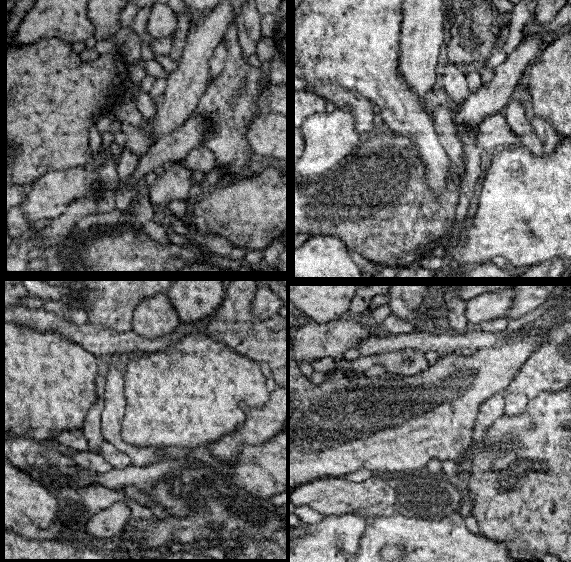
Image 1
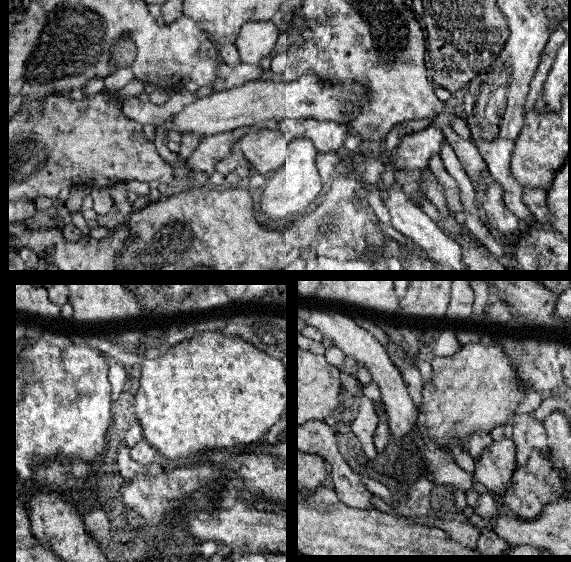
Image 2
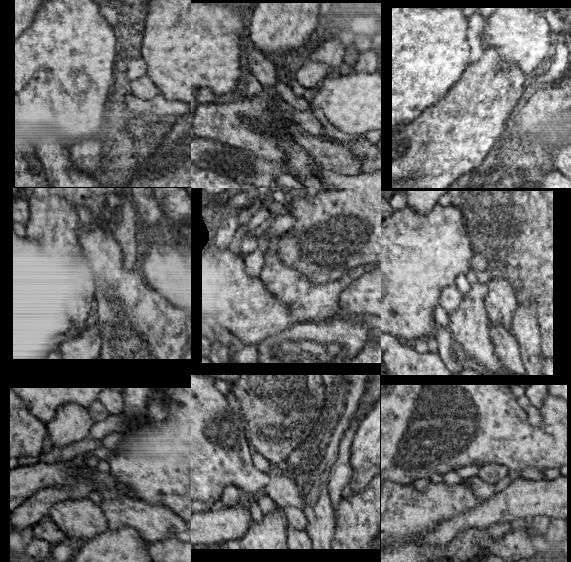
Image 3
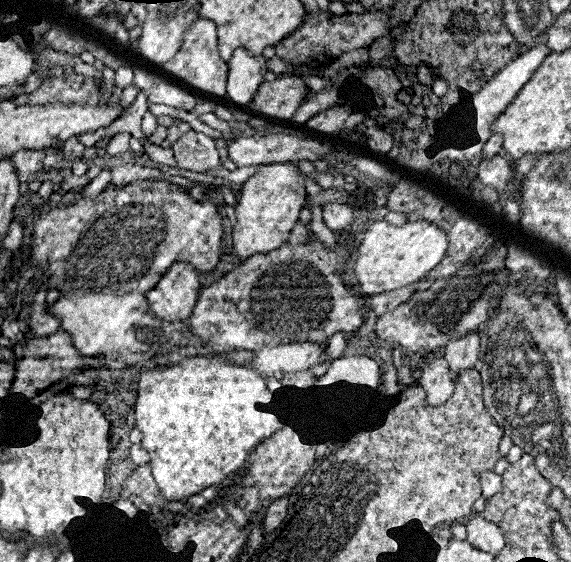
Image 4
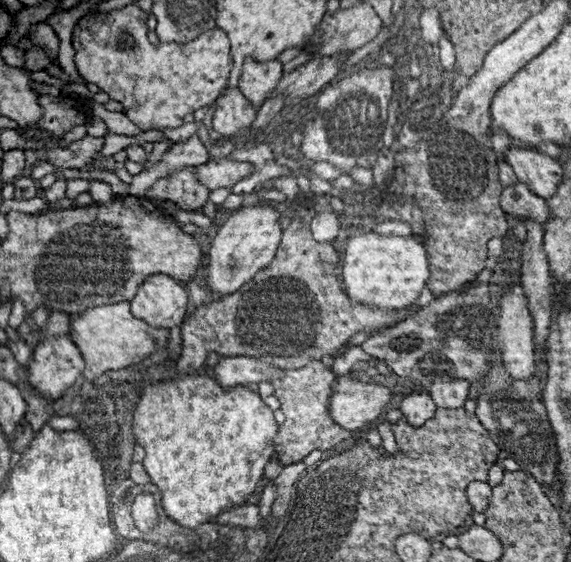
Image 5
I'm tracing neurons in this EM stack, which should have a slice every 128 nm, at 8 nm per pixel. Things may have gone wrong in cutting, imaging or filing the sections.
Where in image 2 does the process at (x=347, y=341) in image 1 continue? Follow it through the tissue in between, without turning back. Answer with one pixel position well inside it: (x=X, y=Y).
(x=269, y=334)

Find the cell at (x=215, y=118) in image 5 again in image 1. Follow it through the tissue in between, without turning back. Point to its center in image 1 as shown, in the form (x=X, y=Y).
(x=273, y=135)

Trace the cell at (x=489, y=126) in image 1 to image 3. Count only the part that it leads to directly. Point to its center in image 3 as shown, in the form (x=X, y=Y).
(x=208, y=529)

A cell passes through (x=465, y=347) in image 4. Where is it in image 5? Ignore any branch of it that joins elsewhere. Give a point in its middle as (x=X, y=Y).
(x=448, y=396)

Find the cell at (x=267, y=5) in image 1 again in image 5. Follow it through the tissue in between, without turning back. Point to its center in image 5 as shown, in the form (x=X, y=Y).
(x=259, y=81)

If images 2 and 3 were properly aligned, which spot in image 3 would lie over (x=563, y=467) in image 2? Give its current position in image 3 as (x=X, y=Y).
(x=525, y=312)

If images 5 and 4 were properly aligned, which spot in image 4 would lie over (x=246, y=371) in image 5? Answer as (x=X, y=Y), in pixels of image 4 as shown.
(x=256, y=358)

